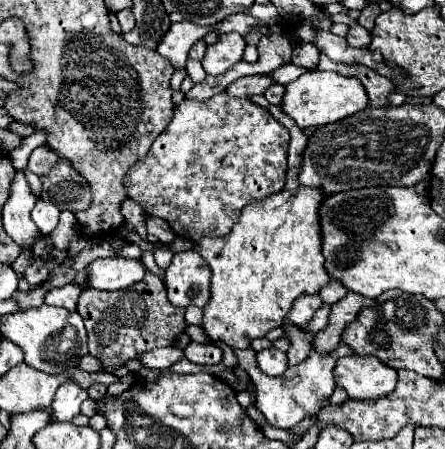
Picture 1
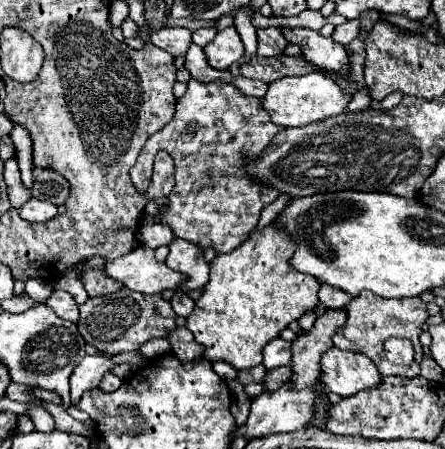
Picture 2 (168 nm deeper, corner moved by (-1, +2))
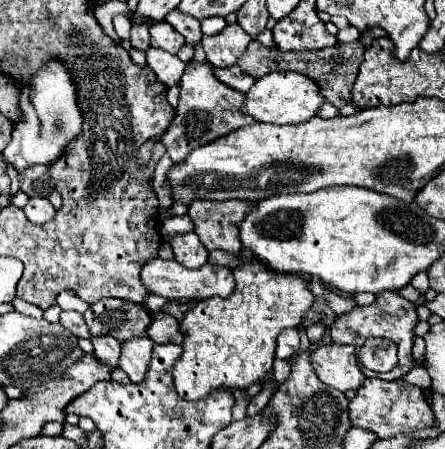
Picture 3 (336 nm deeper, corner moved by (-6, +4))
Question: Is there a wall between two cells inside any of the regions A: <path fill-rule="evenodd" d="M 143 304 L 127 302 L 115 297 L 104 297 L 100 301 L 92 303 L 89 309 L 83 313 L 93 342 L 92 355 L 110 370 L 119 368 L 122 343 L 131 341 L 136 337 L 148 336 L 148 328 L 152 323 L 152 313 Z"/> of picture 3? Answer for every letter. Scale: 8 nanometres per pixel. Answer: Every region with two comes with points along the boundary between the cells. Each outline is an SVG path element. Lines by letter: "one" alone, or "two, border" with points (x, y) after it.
A: two, border (91, 338), (93, 336), (109, 334), (121, 344)

